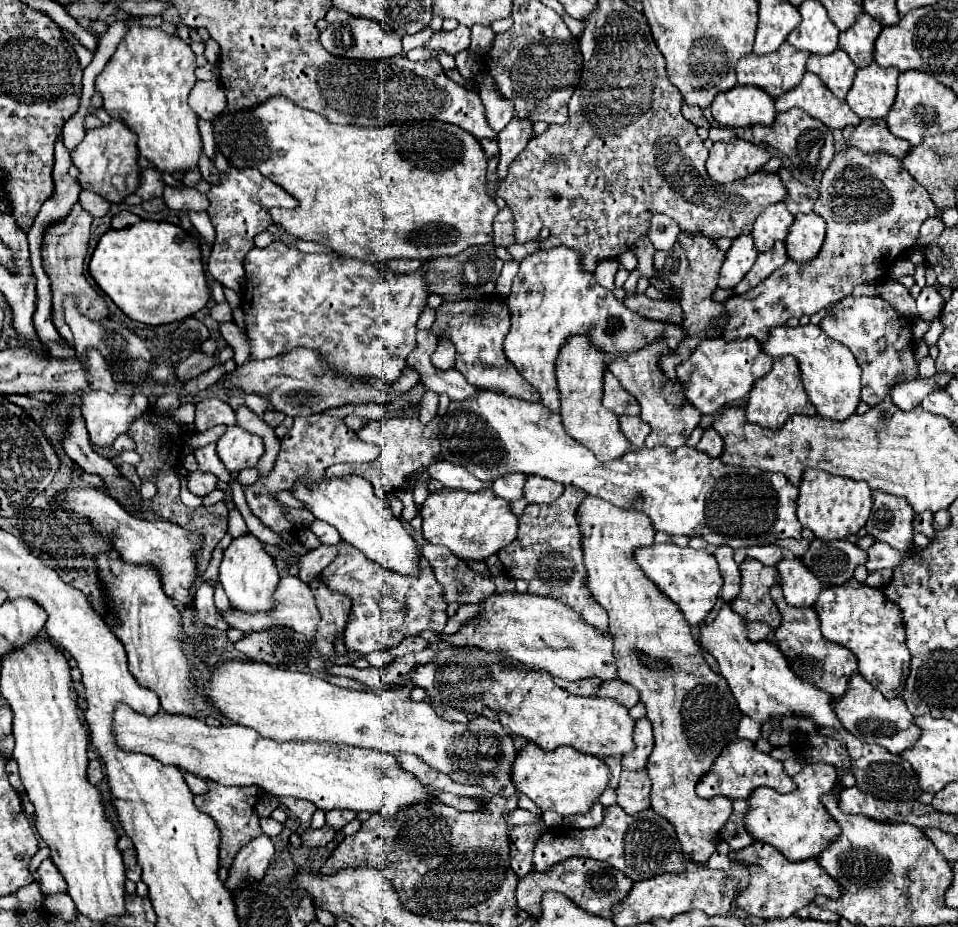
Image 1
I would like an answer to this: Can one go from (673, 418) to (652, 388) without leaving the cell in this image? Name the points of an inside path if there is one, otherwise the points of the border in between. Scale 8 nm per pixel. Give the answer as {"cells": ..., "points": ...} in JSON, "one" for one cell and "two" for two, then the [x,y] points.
{"cells":"one","points":[[656,406]]}

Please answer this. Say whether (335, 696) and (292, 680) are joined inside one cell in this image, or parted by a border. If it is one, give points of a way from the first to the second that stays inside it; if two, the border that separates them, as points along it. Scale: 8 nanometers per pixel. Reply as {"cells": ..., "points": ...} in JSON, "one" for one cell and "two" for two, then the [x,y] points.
{"cells":"one","points":[[313,700]]}

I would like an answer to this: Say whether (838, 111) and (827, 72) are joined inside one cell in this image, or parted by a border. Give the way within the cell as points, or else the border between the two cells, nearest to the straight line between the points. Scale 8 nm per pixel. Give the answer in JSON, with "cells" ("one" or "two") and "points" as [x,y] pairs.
{"cells":"two","points":[[806,72],[817,75],[825,84],[825,87],[837,99],[845,100]]}

